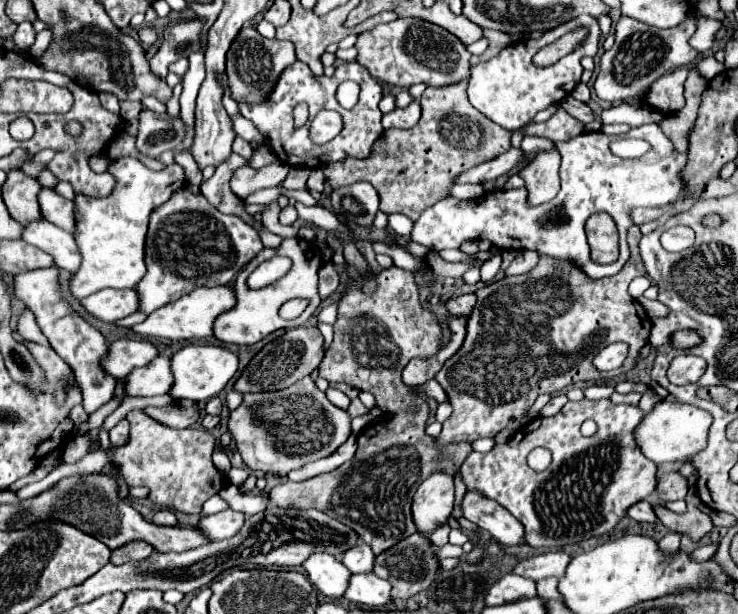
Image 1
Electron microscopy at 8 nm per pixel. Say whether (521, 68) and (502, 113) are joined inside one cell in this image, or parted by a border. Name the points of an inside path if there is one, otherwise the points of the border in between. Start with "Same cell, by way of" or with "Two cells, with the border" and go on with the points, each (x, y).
Same cell, by way of (513, 91)

